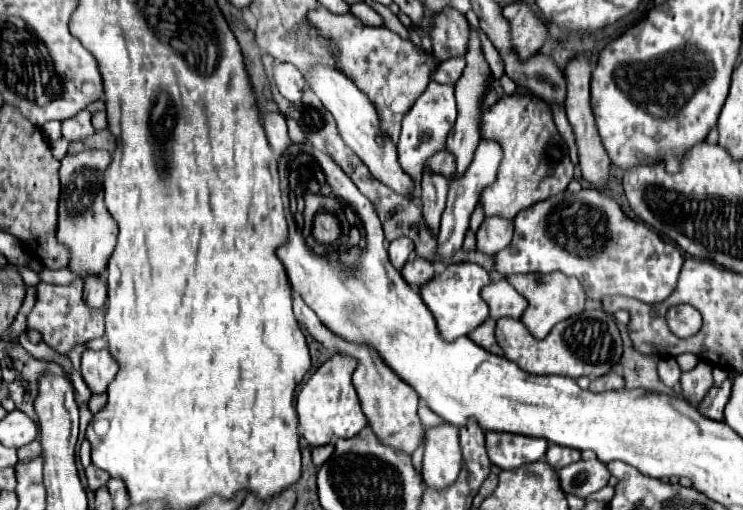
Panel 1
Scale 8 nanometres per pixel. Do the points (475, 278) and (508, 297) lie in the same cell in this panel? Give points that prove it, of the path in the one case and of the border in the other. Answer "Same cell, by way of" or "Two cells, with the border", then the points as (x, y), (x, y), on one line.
Two cells, with the border (489, 317), (488, 304), (486, 304), (486, 301), (482, 298), (481, 291), (482, 288), (485, 288), (493, 279)

